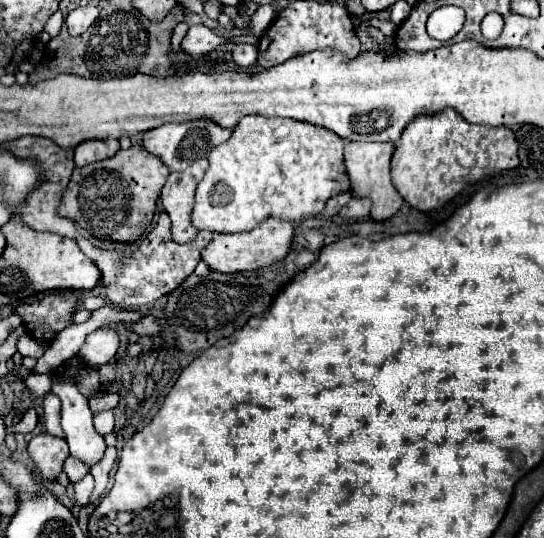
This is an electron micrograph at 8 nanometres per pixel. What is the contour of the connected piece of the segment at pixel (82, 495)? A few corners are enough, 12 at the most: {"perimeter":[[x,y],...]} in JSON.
{"perimeter":[[91,473],[75,483],[78,506],[88,504],[95,483]]}

